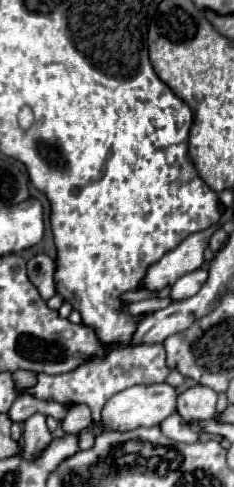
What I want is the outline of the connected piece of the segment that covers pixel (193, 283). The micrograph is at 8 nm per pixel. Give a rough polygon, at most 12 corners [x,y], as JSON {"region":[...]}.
{"region":[[204,268],[184,274],[172,286],[170,298],[190,298],[208,280]]}

